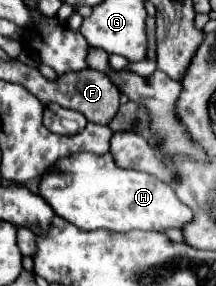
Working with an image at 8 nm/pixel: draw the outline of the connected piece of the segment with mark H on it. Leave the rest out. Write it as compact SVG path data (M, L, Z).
M72 153L58 159L52 169L54 171L42 175L38 183L38 195L48 201L58 217L64 217L82 231L164 231L168 227L182 227L192 219L192 211L178 201L170 183L160 181L150 173L120 169L110 153Z

